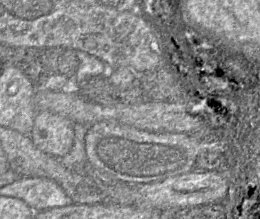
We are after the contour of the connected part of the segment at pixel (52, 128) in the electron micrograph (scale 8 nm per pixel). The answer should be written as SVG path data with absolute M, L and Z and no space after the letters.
M40 110L36 112L30 136L40 150L61 159L73 146L74 123L60 114Z

